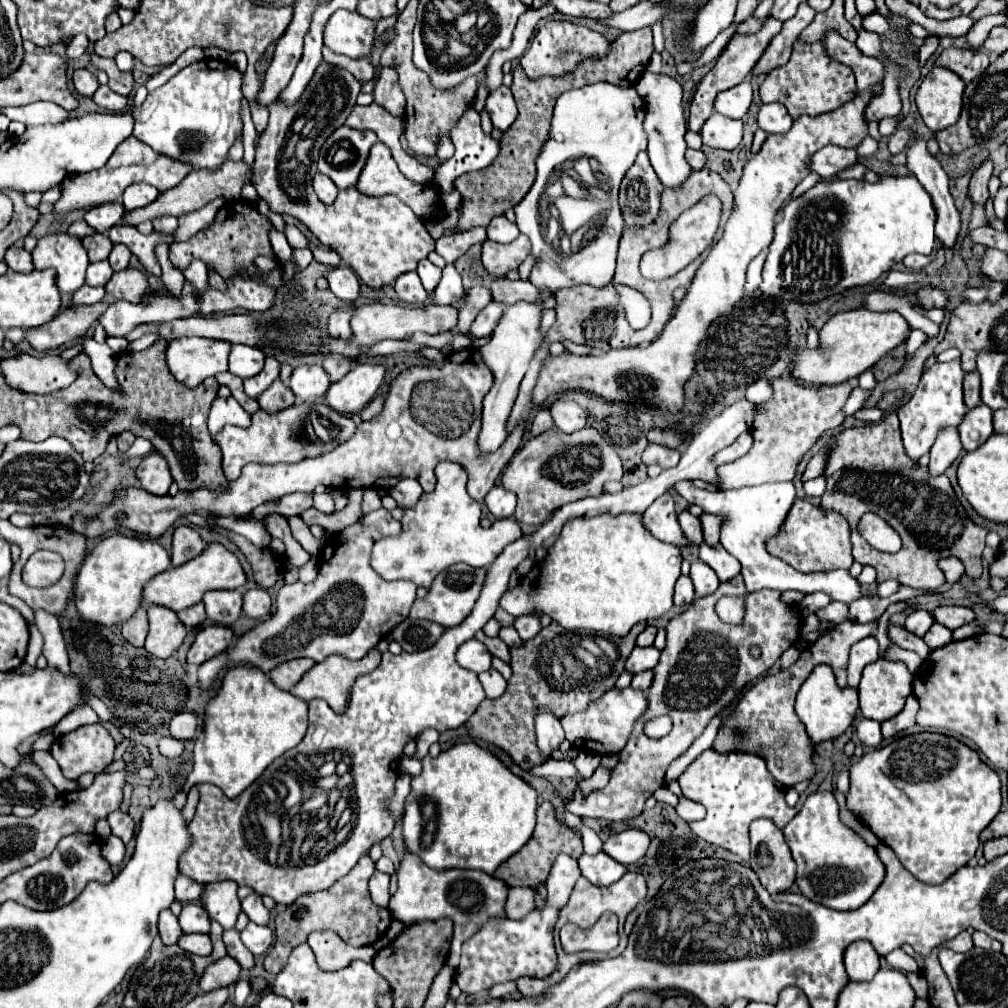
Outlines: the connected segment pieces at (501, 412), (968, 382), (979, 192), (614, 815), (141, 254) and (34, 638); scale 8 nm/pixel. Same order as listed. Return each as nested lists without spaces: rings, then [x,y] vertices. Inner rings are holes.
[[[518,301],[512,307],[504,309],[504,315],[498,321],[490,341],[476,349],[484,357],[484,363],[492,369],[492,375],[494,375],[494,385],[486,393],[484,403],[482,403],[482,429],[478,435],[478,449],[482,453],[494,453],[506,439],[504,425],[506,425],[510,409],[516,401],[518,385],[520,385],[524,373],[528,371],[528,363],[530,363],[534,351],[540,347],[540,343],[544,339],[544,335],[538,331],[540,317],[542,317],[540,303]]]
[[[972,371],[964,377],[964,403],[968,409],[978,407],[982,403],[980,399],[980,373]]]
[[[986,159],[984,163],[980,163],[970,179],[970,187],[968,187],[968,195],[972,197],[972,201],[978,203],[986,203],[988,199],[988,181],[992,177],[992,159]]]
[[[736,575],[730,581],[720,583],[718,591],[706,597],[696,597],[694,603],[682,615],[674,617],[666,627],[666,647],[660,663],[654,667],[654,681],[648,689],[648,709],[634,723],[634,731],[628,745],[618,753],[618,765],[612,771],[610,783],[604,789],[584,795],[576,789],[576,799],[568,805],[568,811],[578,817],[594,817],[606,821],[626,821],[642,813],[646,799],[662,785],[666,769],[674,759],[690,749],[696,737],[708,727],[710,719],[724,711],[740,693],[748,681],[762,677],[780,655],[794,645],[800,635],[802,613],[796,605],[780,601],[780,593],[774,589],[746,591],[744,579]],[[720,597],[740,597],[746,605],[742,623],[724,623],[716,613],[716,601]],[[750,647],[760,649],[760,657],[750,653]],[[668,715],[672,719],[672,731],[660,739],[650,739],[644,733],[644,725],[656,717]]]
[[[116,225],[116,227],[112,227],[108,231],[108,237],[110,237],[112,243],[124,243],[142,261],[142,265],[146,267],[148,273],[158,275],[160,267],[158,267],[156,257],[154,257],[154,247],[160,241],[168,241],[166,237],[162,237],[158,233],[142,235],[136,227],[130,227],[130,225]]]
[[[28,623],[30,625],[30,643],[28,643],[28,653],[26,653],[26,663],[28,665],[36,665],[36,659],[40,657],[42,653],[42,647],[44,647],[44,637],[42,633],[36,629],[36,625]]]

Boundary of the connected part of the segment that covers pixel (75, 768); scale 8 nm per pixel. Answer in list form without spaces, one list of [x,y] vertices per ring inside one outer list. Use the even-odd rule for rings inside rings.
[[[102,723],[84,725],[58,737],[50,753],[66,779],[78,779],[82,773],[100,773],[114,761],[114,739]]]

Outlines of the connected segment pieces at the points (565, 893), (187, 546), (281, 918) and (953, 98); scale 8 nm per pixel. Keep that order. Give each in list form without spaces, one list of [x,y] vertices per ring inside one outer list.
[[[558,855],[546,879],[548,899],[542,909],[534,909],[530,915],[526,915],[520,921],[510,921],[510,919],[490,921],[474,937],[464,941],[462,959],[454,977],[458,987],[464,993],[472,995],[472,993],[488,991],[490,987],[504,981],[516,981],[520,977],[534,977],[534,979],[550,977],[552,971],[556,969],[556,947],[554,947],[554,933],[552,933],[556,915],[558,909],[566,905],[570,891],[580,875],[582,873],[576,859],[568,855]]]
[[[178,527],[174,531],[174,537],[172,537],[172,565],[178,567],[190,559],[194,559],[196,555],[200,555],[204,551],[206,543],[202,541],[202,537],[198,535],[196,529],[192,527]]]
[[[366,853],[356,863],[356,867],[348,875],[344,875],[340,881],[336,881],[330,889],[316,891],[316,893],[304,893],[292,905],[288,905],[284,911],[280,911],[276,915],[276,939],[278,941],[276,941],[272,953],[266,955],[264,969],[272,975],[280,973],[290,951],[296,945],[306,943],[306,939],[312,931],[334,931],[336,935],[340,935],[342,941],[348,941],[348,945],[352,945],[352,947],[364,947],[364,945],[370,945],[376,939],[380,939],[386,933],[386,929],[392,921],[392,915],[388,909],[380,909],[380,907],[372,905],[372,899],[368,893],[368,881],[374,871],[376,871],[374,861]]]
[[[934,67],[916,93],[916,105],[926,127],[940,131],[954,125],[960,117],[962,95],[964,83],[960,77],[944,67]]]

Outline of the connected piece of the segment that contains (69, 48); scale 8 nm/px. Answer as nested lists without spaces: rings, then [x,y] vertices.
[[[76,35],[68,45],[66,45],[66,59],[78,59],[86,49],[88,49],[88,37],[86,35]]]

